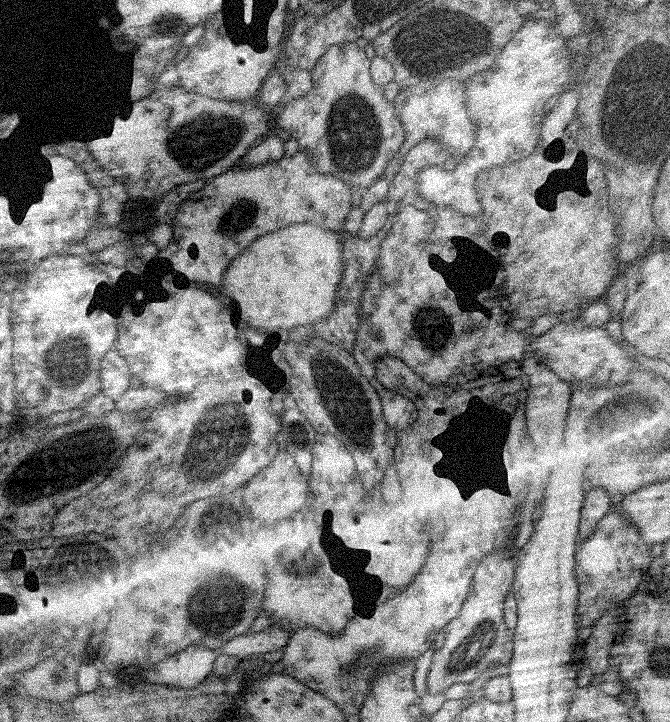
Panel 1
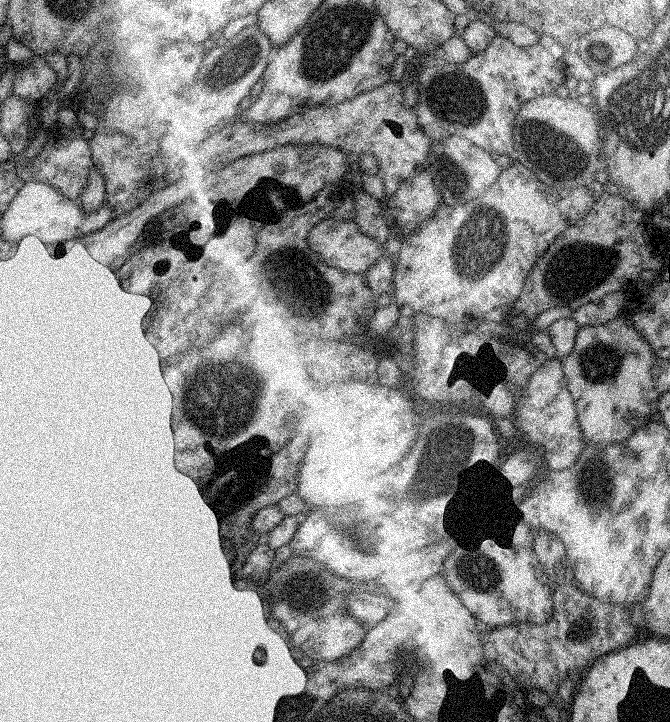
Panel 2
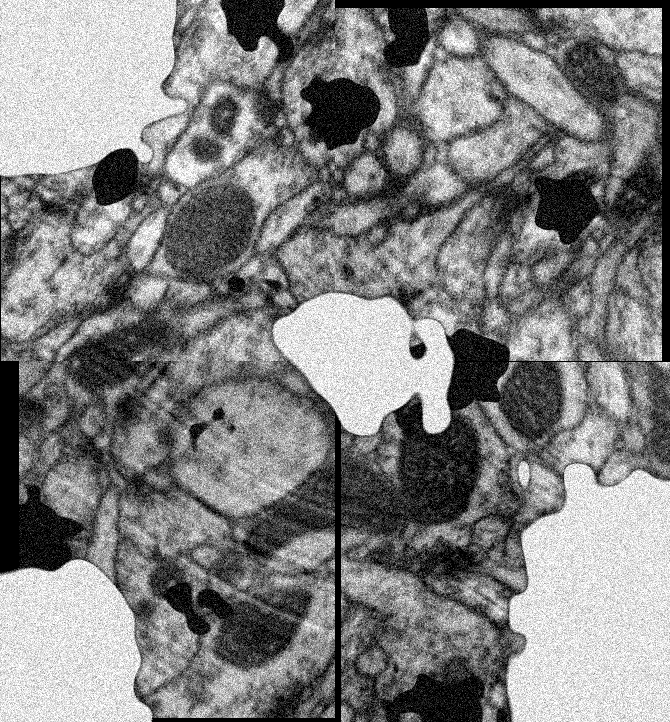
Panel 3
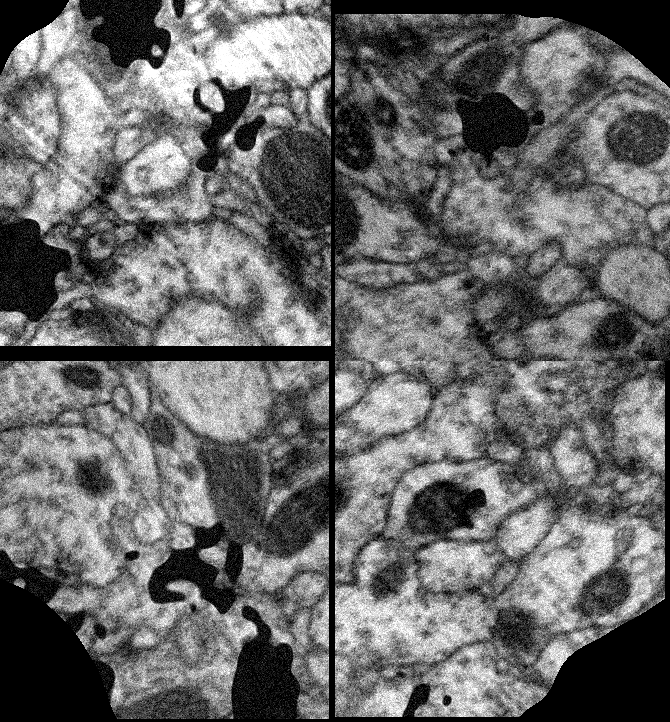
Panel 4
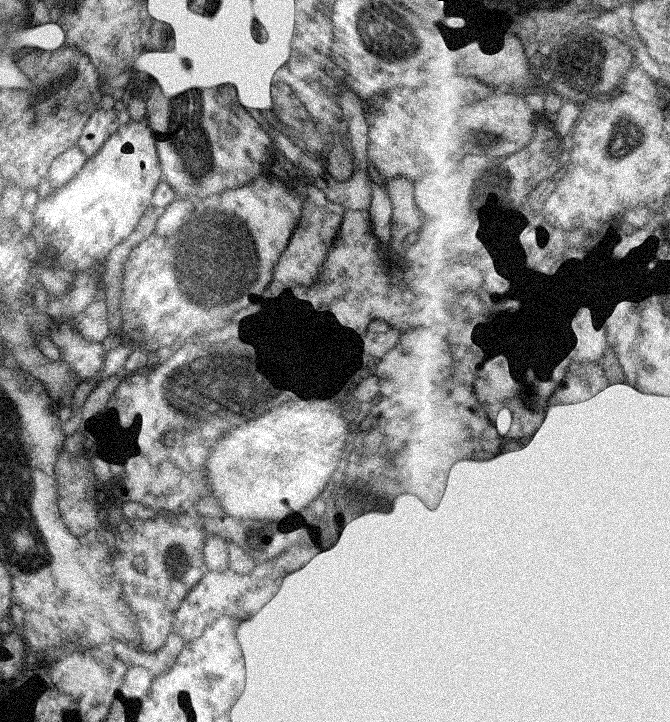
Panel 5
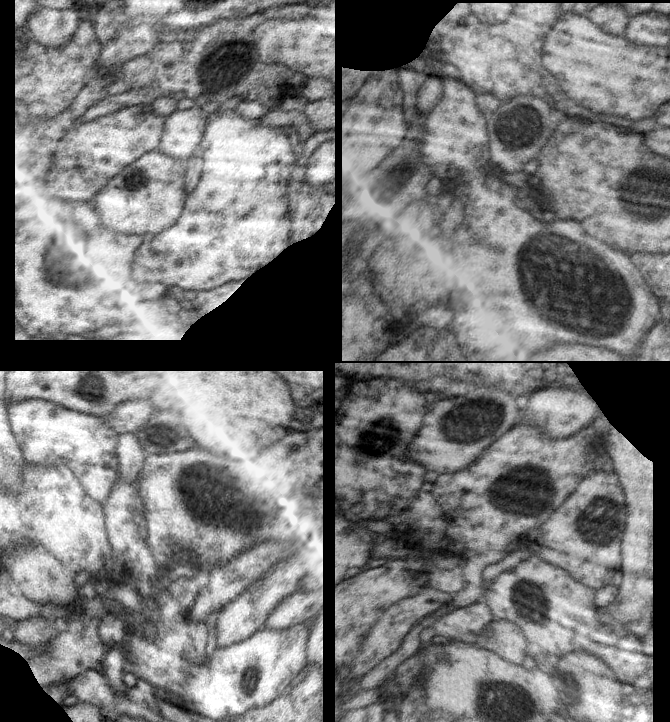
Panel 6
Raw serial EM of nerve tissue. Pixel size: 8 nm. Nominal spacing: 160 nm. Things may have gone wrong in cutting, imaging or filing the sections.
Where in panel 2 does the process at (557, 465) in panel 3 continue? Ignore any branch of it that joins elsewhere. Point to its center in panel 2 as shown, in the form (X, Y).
(616, 376)

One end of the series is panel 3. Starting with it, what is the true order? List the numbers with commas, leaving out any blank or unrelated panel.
3, 4, 5, 6, 2, 1

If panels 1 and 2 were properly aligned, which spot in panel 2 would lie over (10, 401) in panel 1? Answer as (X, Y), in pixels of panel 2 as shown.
(662, 317)

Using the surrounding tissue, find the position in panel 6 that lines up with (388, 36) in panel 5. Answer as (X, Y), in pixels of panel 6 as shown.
(600, 522)

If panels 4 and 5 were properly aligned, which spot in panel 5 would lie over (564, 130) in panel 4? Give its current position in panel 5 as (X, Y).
(318, 42)

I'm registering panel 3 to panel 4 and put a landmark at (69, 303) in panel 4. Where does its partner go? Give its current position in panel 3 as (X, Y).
(114, 510)

